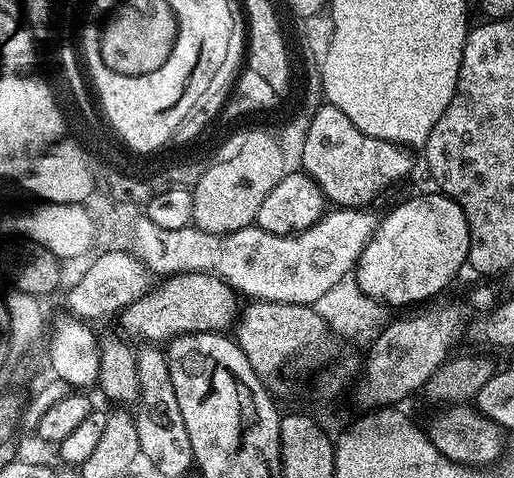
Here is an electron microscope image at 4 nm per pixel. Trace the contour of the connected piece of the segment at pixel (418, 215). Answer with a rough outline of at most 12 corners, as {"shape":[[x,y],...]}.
{"shape":[[451,197],[402,201],[356,266],[386,305],[437,298],[467,264]]}

